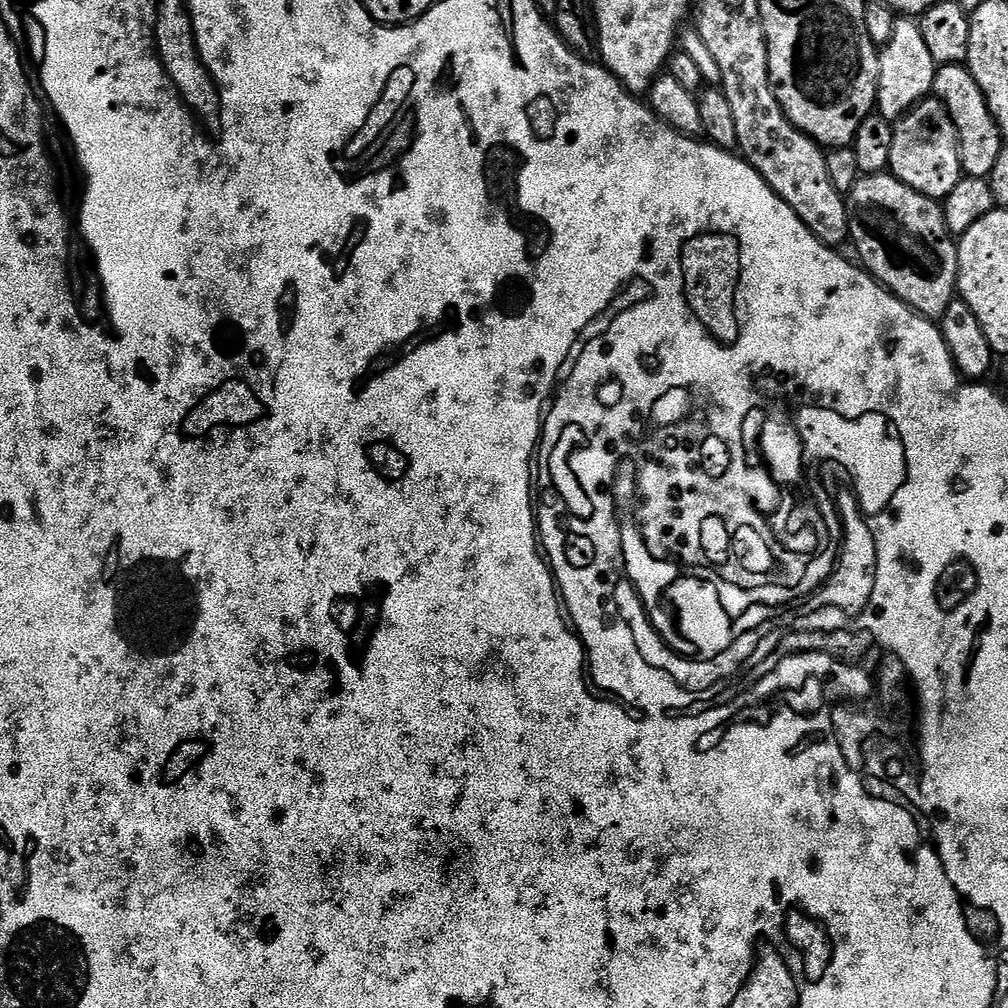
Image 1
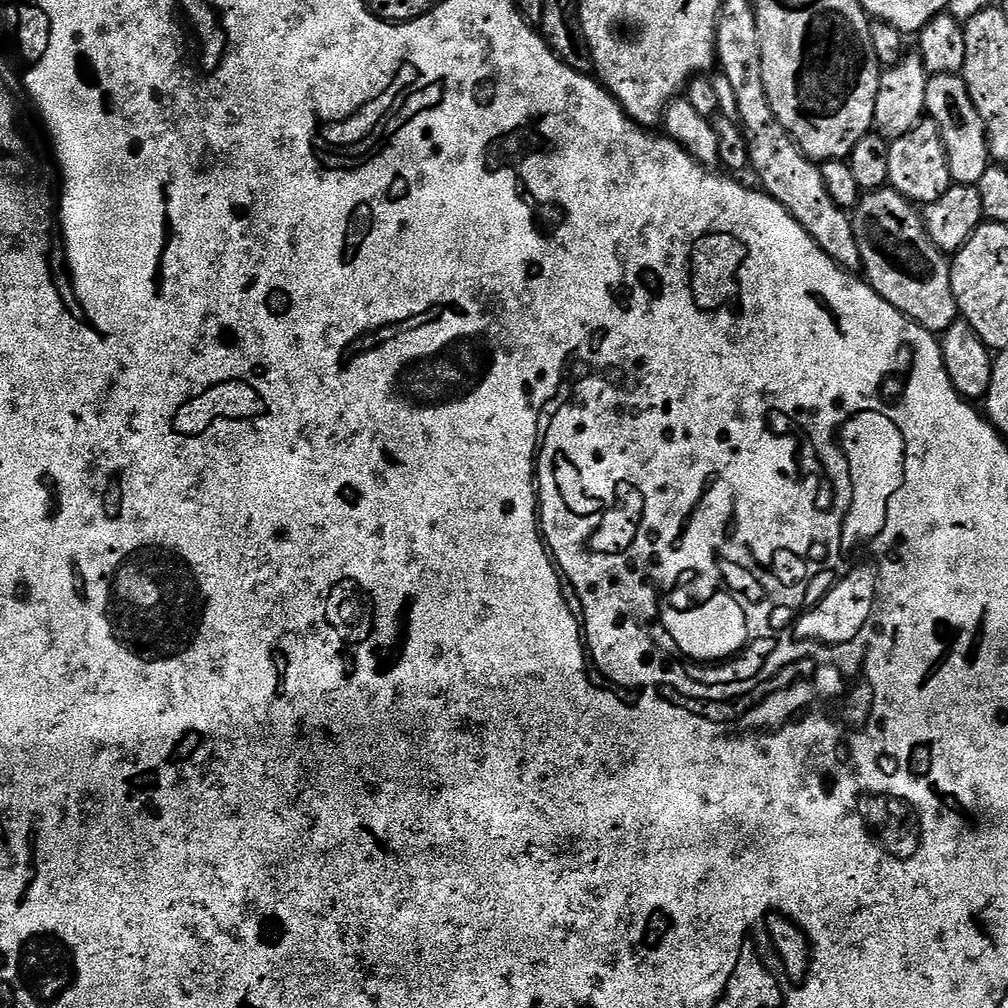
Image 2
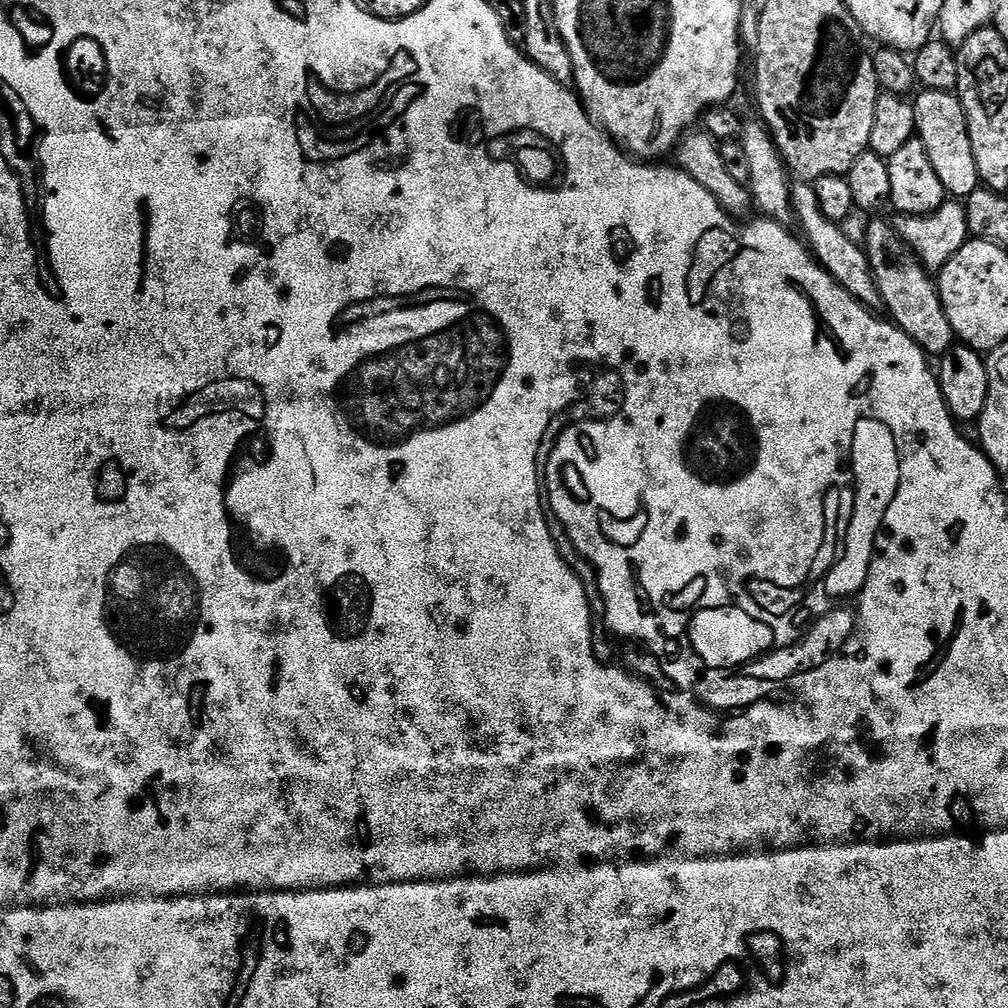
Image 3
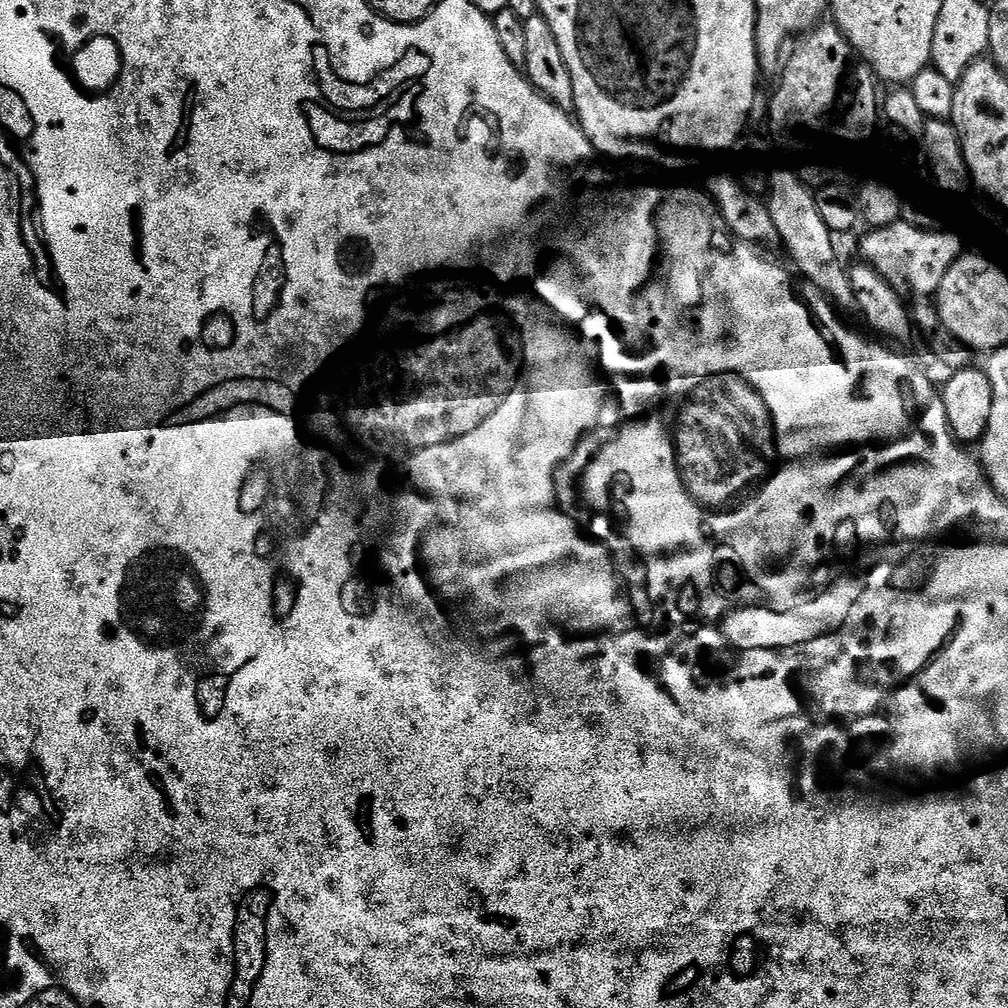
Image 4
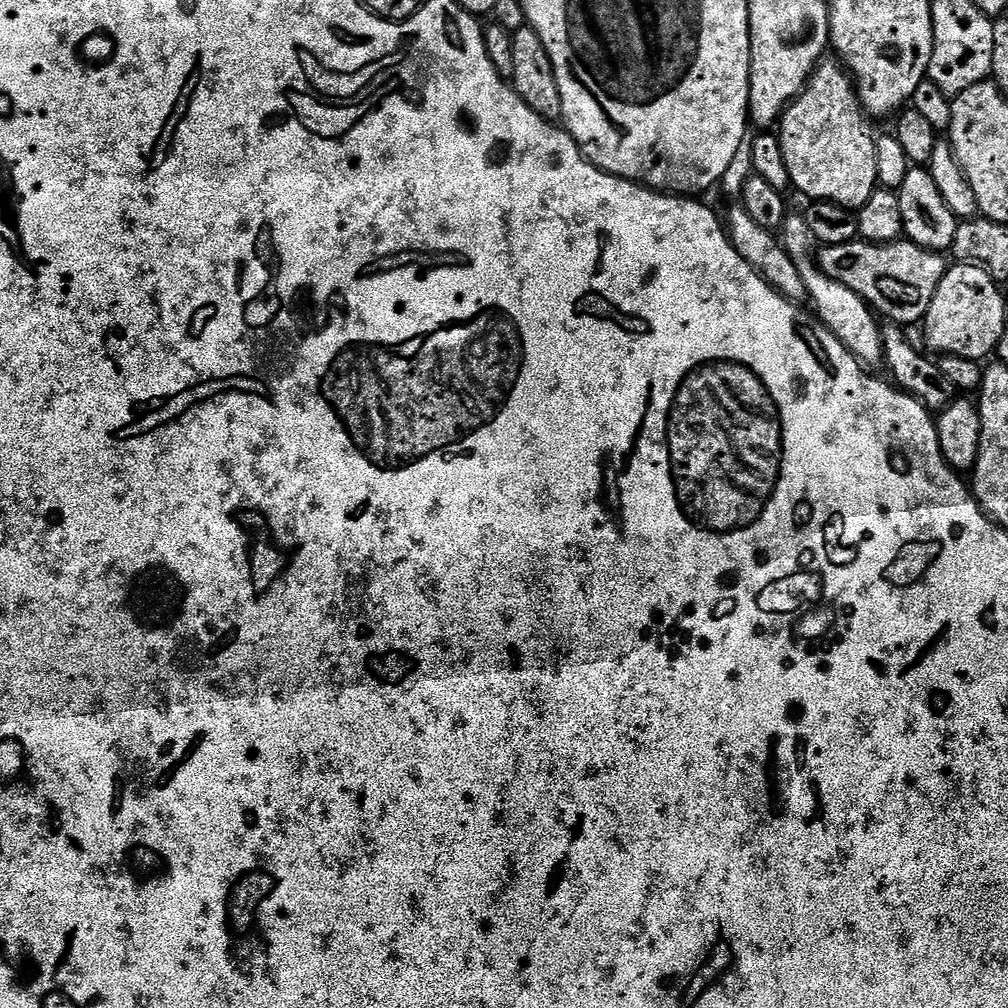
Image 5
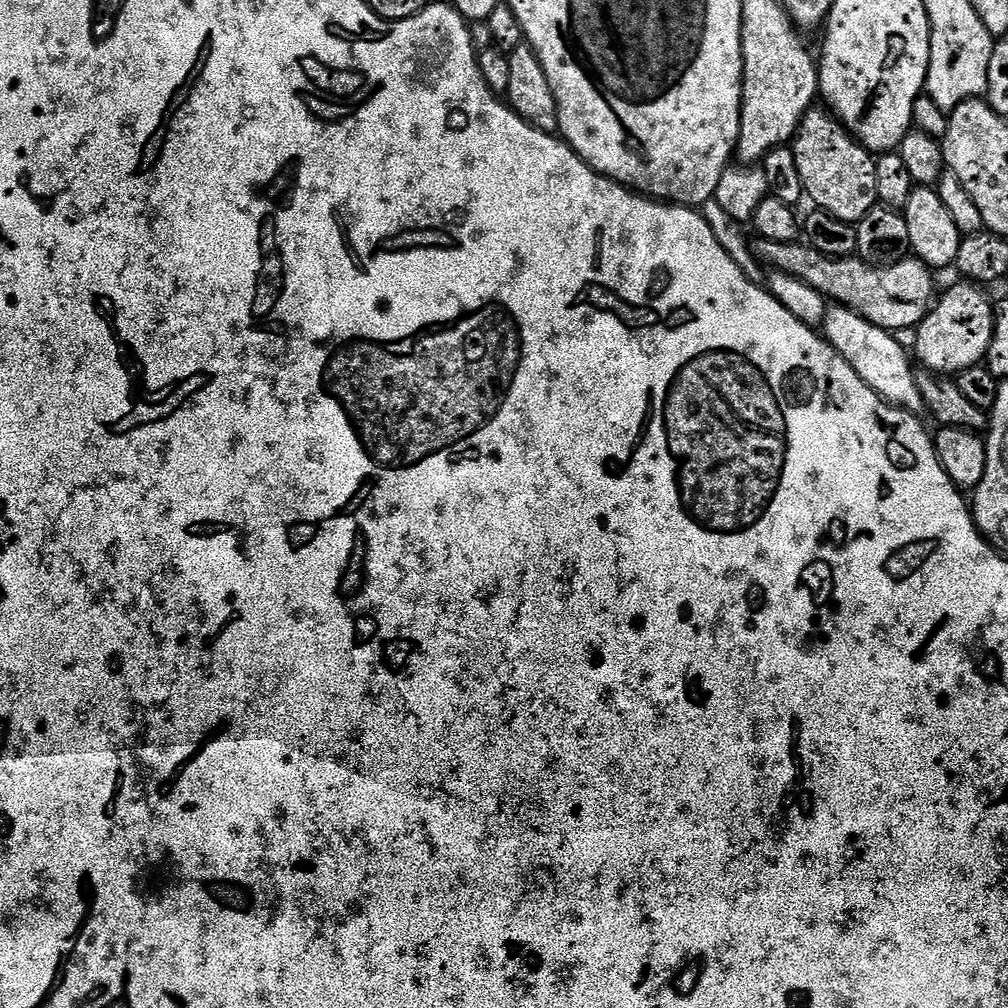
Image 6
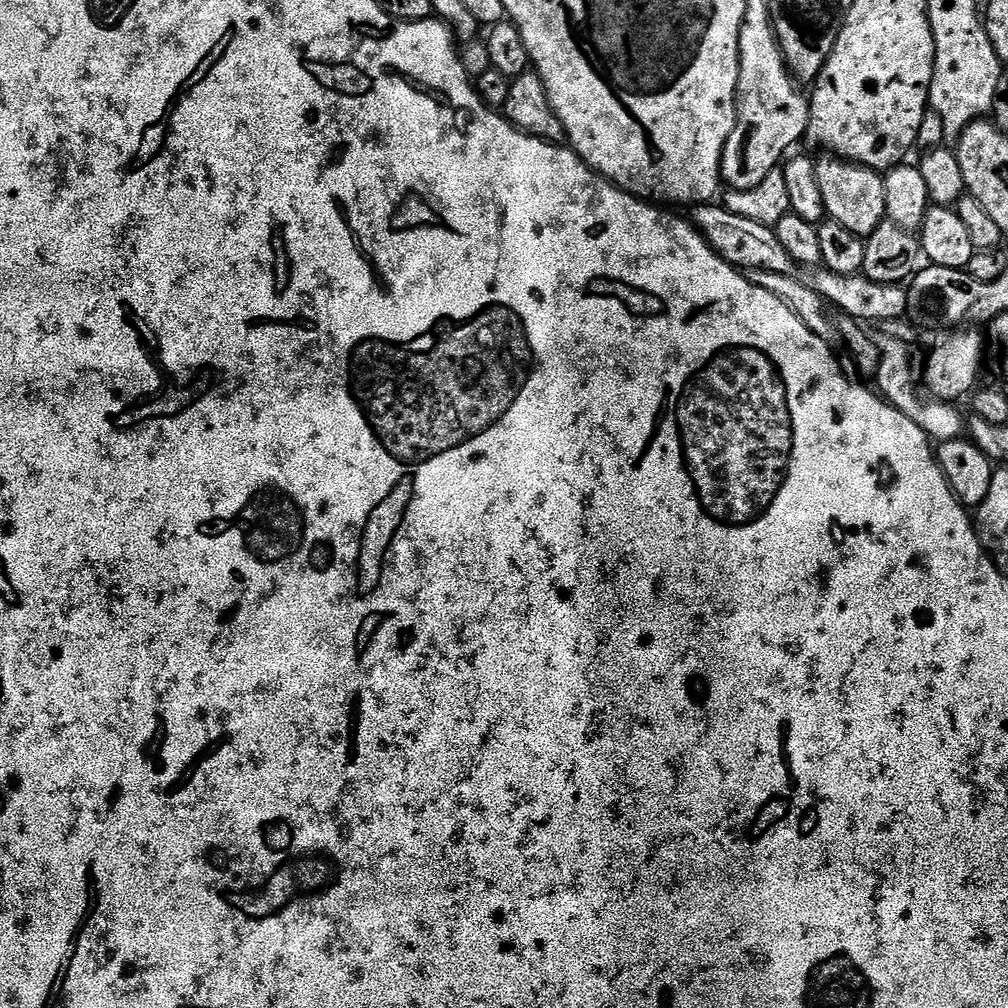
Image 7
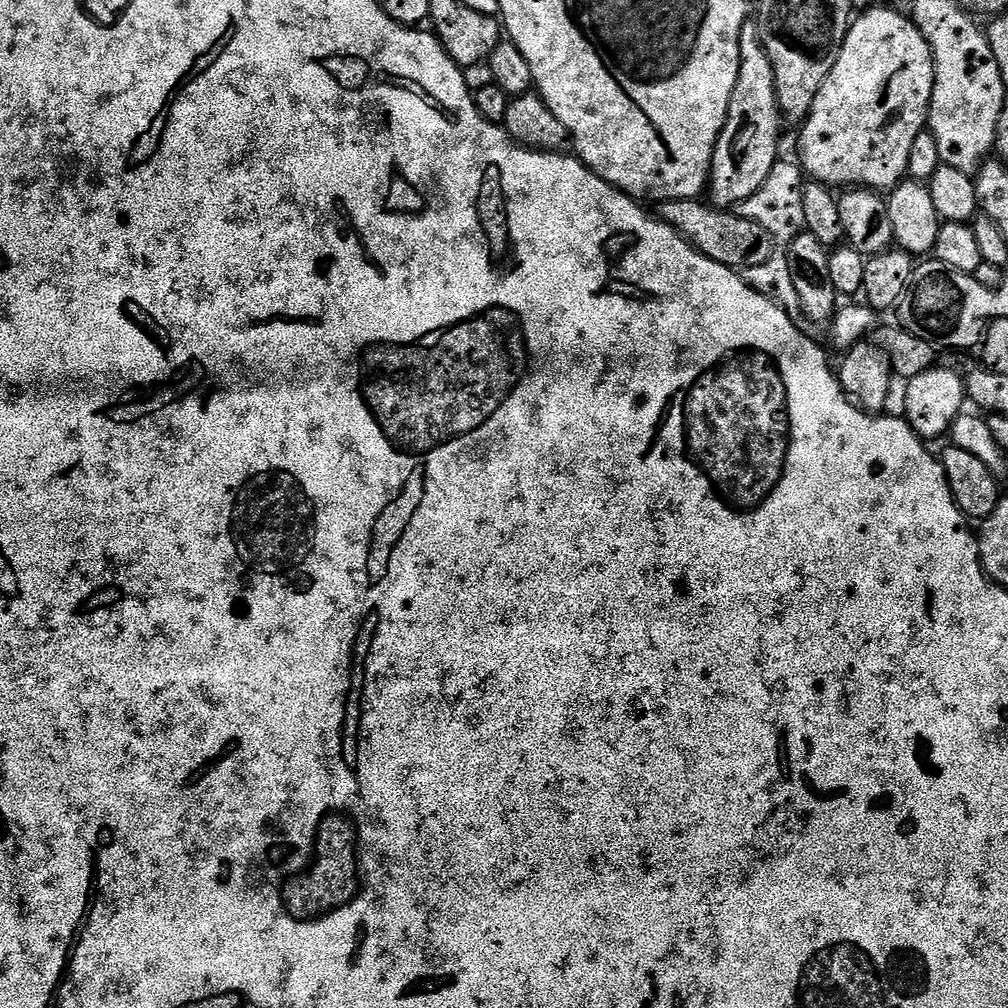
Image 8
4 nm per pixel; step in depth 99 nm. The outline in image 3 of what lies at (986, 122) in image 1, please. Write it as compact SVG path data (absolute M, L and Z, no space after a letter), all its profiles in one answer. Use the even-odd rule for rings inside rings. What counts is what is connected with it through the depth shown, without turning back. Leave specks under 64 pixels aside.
M926 88L915 97L914 103L916 136L926 146L945 193L952 198L967 198L975 188L981 187L981 183L978 162L974 162L974 150L970 146L970 130L963 102L955 92Z

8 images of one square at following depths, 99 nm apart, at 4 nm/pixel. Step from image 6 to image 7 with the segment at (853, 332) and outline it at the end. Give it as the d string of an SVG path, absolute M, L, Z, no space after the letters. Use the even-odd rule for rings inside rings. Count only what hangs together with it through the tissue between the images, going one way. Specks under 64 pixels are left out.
M883 341L879 347L880 365L874 375L874 382L877 384L875 387L878 389L879 395L893 408L906 414L906 418L910 418L910 422L917 424L928 435L929 440L943 442L961 439L966 432L966 420L963 415L960 417L956 410L957 405L952 402L929 398L919 387L916 389L914 385L908 384L908 352L898 341Z

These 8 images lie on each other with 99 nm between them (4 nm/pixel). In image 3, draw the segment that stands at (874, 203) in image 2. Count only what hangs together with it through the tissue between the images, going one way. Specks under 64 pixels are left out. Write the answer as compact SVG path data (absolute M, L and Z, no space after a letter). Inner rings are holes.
M880 218L869 219L872 221L868 224L868 233L862 239L862 247L868 254L887 315L929 357L945 356L957 343L957 338L944 313L940 289L933 273L925 268L912 247L897 234L889 221L887 224L884 220L876 219Z

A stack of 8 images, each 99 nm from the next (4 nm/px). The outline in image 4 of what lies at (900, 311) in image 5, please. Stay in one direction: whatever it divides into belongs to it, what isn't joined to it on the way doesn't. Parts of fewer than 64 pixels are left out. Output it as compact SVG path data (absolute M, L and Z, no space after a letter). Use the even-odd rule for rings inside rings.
M901 218L890 226L865 231L860 240L859 259L873 268L896 292L909 292L916 296L912 298L932 298L942 286L942 278L946 278L946 270L950 270L962 255L961 237L948 231L927 232Z

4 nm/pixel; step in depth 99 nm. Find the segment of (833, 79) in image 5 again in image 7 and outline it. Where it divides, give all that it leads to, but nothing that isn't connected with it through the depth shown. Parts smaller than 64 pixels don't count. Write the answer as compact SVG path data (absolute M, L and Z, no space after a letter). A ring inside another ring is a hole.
M831 154L821 157L821 160L815 161L816 189L820 191L827 219L842 222L846 230L868 237L886 220L886 186L883 175L877 169L865 168L862 164L853 164Z

